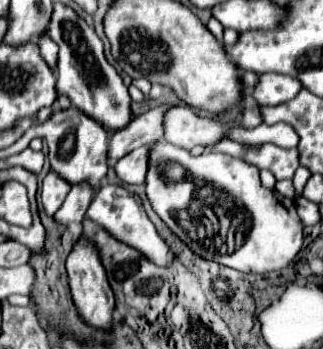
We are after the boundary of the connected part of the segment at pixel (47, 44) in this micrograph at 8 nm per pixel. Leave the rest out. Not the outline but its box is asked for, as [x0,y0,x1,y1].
[39,34,57,68]

